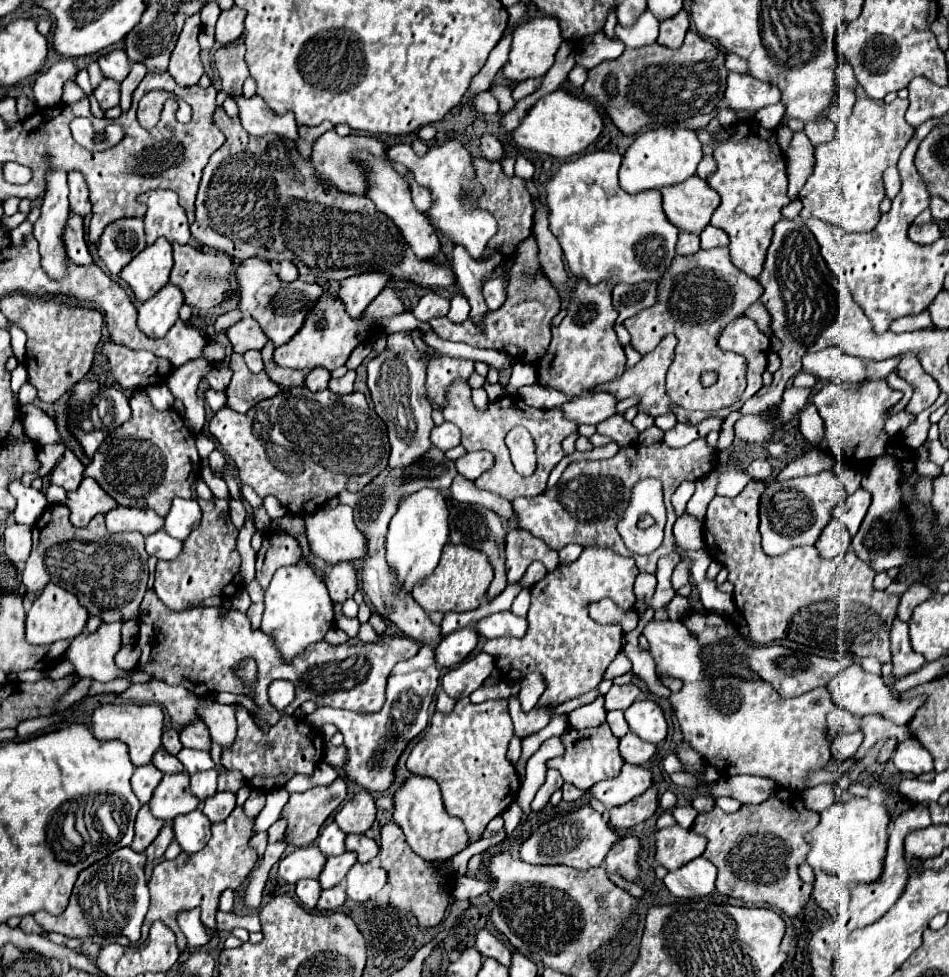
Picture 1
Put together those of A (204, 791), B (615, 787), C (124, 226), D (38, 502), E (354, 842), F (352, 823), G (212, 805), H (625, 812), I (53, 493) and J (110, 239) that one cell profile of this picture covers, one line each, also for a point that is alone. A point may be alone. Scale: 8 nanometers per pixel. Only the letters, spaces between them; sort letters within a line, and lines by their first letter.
A
B
C J
D
E
F
G
H
I

